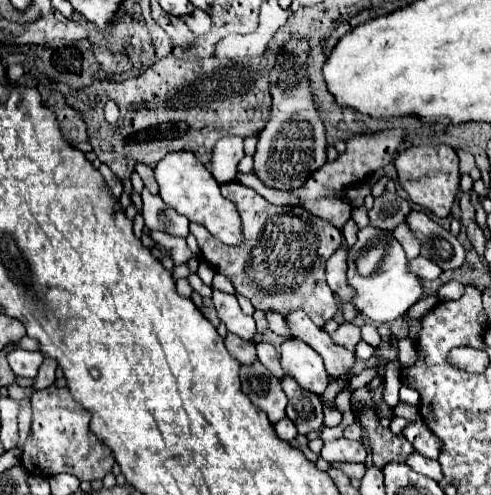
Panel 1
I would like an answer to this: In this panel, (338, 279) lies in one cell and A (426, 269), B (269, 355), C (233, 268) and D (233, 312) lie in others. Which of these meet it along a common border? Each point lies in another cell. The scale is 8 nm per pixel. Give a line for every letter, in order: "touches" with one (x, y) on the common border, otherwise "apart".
A: apart
B: apart
C: touches (325, 270)
D: apart

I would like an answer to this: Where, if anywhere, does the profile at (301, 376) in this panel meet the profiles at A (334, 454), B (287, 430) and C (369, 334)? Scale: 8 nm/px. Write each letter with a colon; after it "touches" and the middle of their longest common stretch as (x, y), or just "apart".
A: apart
B: apart
C: apart

